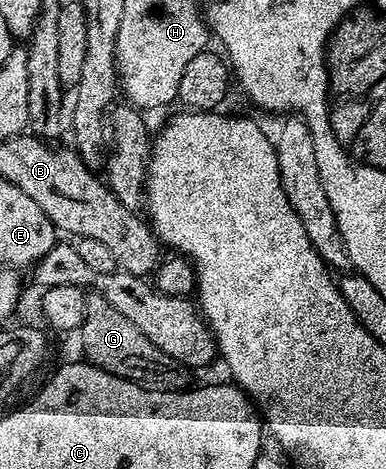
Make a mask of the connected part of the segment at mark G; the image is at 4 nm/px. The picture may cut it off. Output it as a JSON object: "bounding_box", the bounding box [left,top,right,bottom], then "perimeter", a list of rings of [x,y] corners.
{"bounding_box":[79,291,190,391],"perimeter":[[[92,291],[85,294],[85,306],[83,307],[83,321],[79,330],[81,336],[81,349],[86,353],[88,364],[96,365],[98,369],[114,373],[116,377],[122,377],[128,381],[146,389],[172,389],[180,391],[190,384],[190,370],[179,364],[171,355],[159,351],[139,327],[132,325],[103,295]]]}

